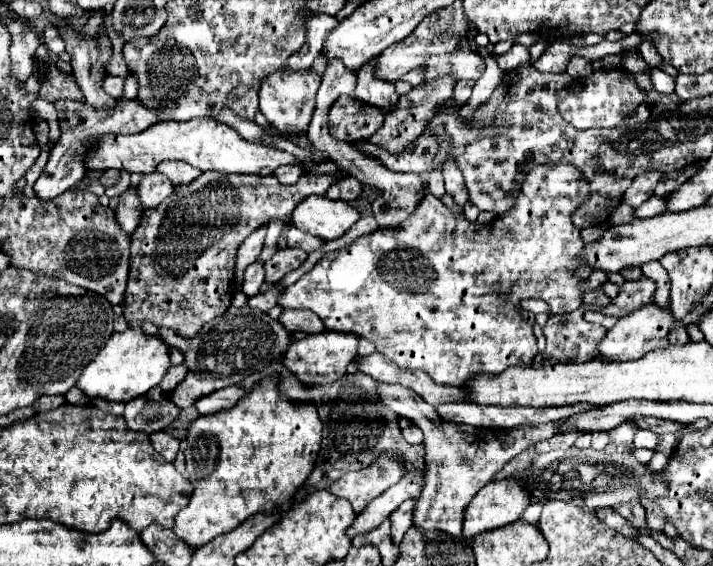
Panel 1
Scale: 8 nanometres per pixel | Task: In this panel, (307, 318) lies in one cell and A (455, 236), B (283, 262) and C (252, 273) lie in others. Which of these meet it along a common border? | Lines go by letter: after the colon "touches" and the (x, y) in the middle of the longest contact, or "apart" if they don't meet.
A: touches (311, 311)
B: apart
C: apart

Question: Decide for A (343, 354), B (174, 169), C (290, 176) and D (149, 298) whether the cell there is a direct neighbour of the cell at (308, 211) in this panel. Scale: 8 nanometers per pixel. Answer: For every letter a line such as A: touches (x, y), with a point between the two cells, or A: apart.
A: apart
B: apart
C: apart
D: touches (302, 201)

